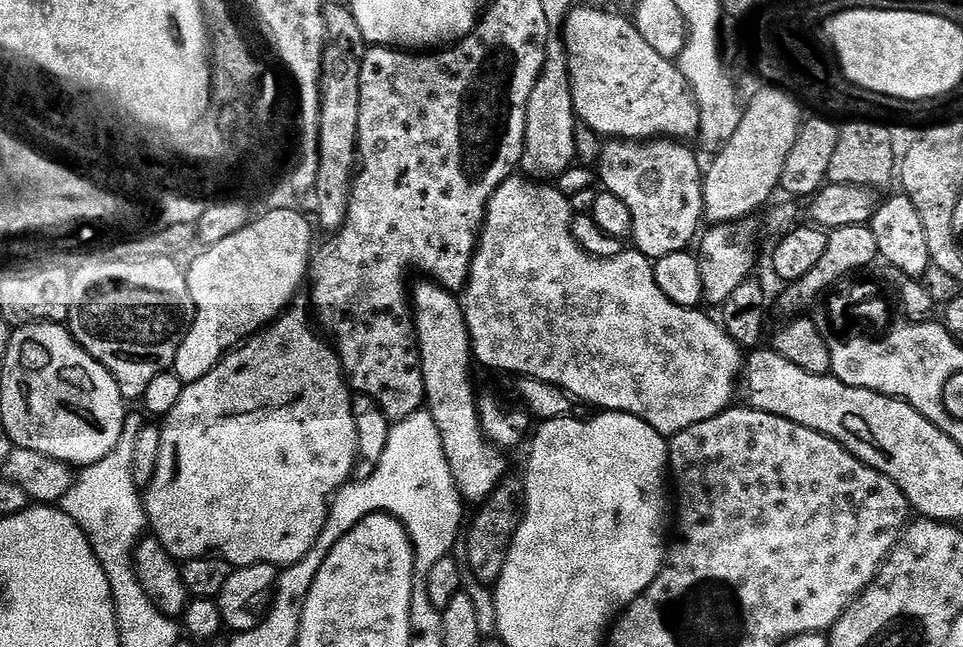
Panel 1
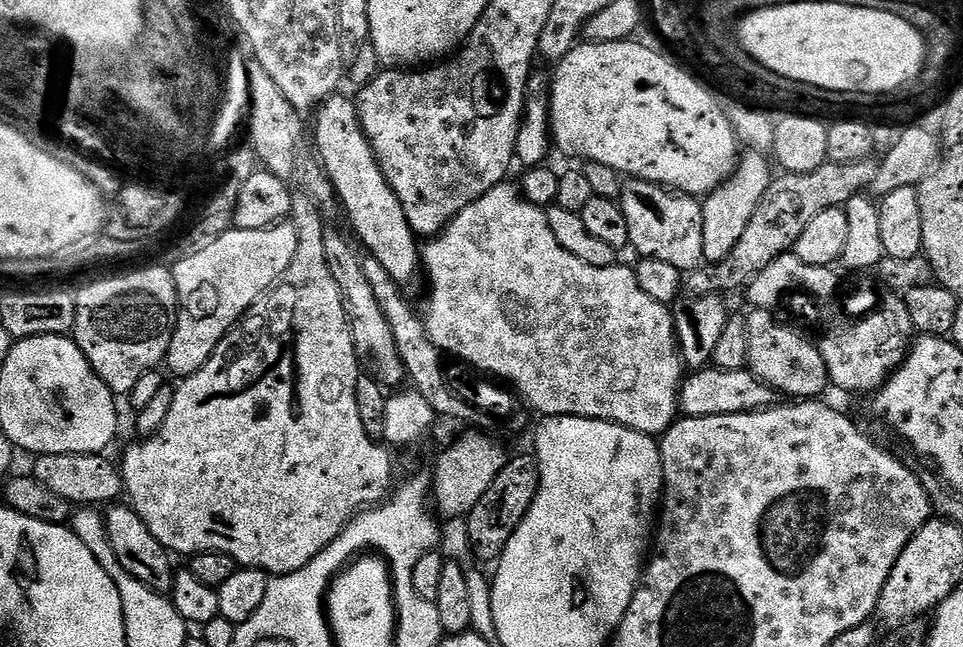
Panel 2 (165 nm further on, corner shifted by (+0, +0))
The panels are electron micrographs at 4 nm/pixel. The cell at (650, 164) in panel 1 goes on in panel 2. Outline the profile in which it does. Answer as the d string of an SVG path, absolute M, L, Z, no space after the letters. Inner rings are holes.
M628 178L623 181L618 203L626 214L626 226L630 226L630 245L641 252L639 254L641 257L667 262L681 274L687 274L701 267L704 260L702 242L704 206L697 197L673 194L661 184Z

